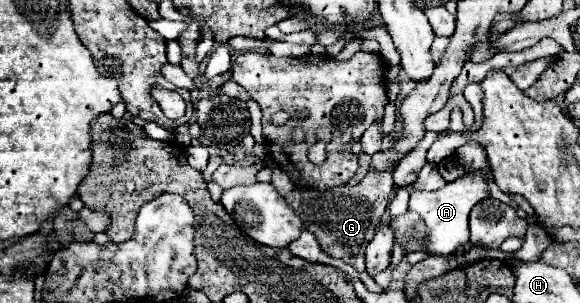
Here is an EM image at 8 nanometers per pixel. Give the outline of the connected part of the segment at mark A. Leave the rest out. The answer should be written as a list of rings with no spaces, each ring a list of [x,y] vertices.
[[[484,171],[466,173],[464,177],[446,183],[438,191],[412,191],[410,209],[420,213],[422,221],[430,229],[430,237],[424,251],[432,251],[436,255],[450,255],[454,253],[456,247],[468,243],[468,215],[472,207],[486,197],[490,197],[490,189],[488,189],[488,175]]]

